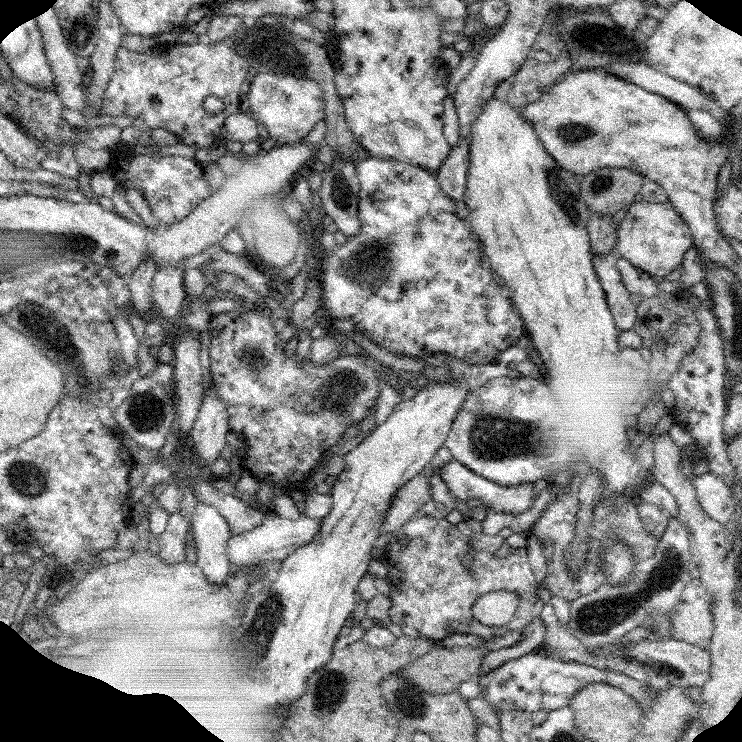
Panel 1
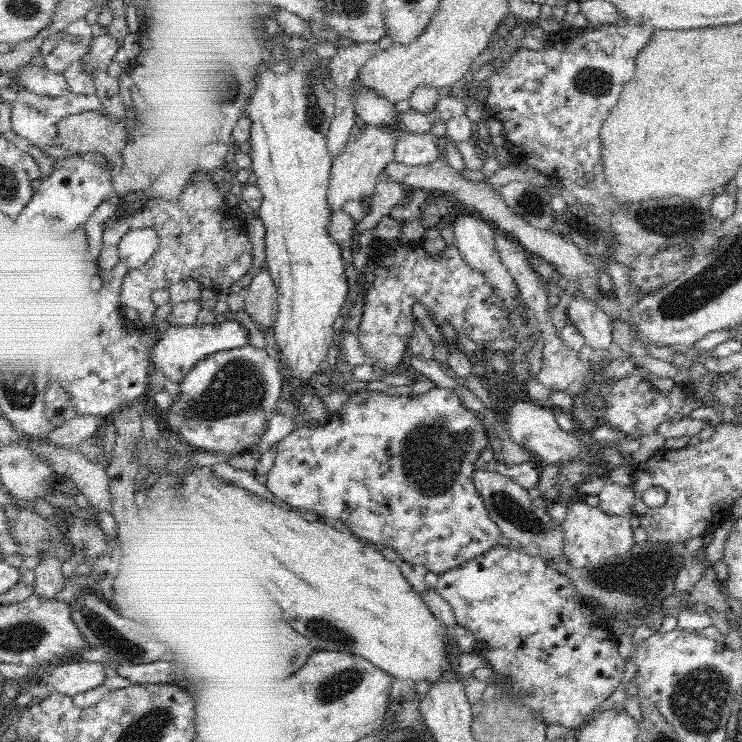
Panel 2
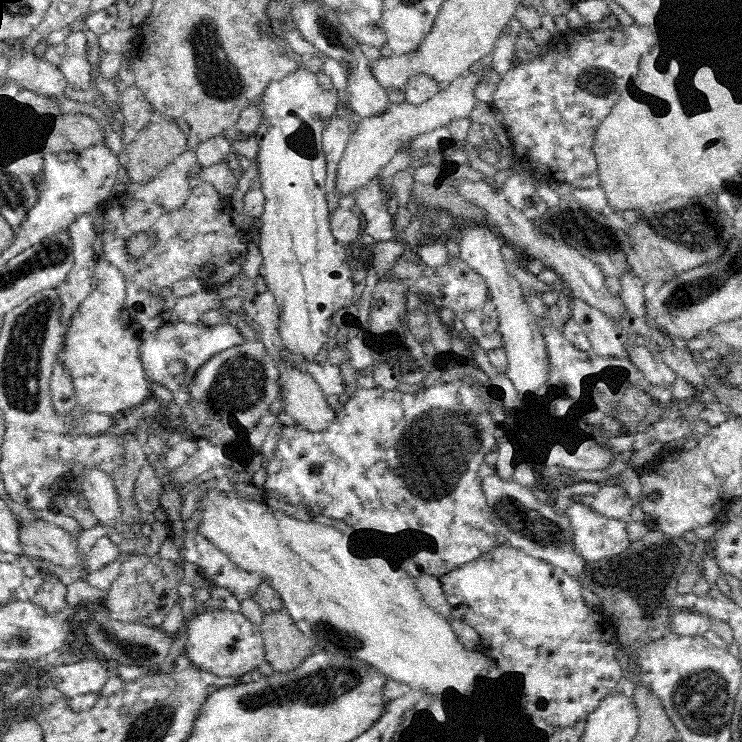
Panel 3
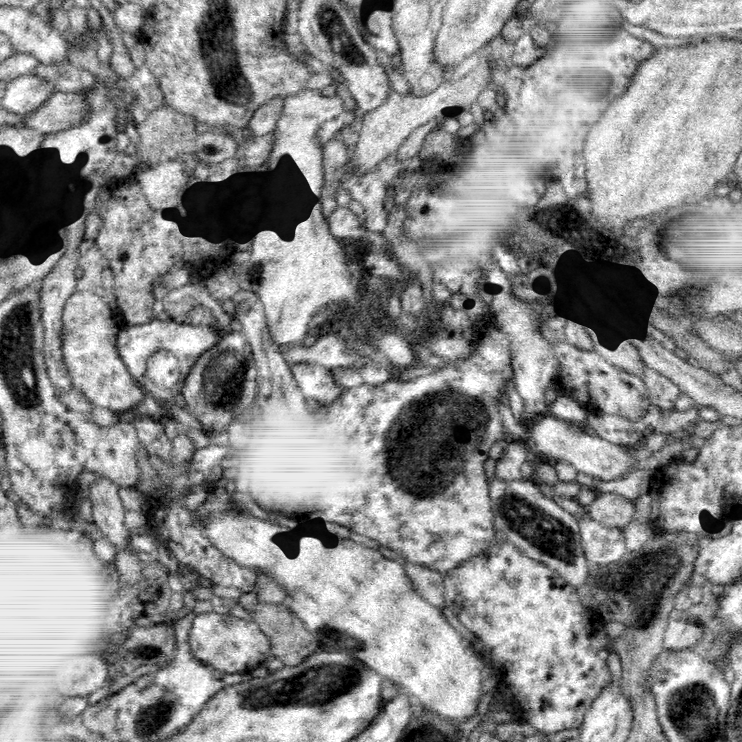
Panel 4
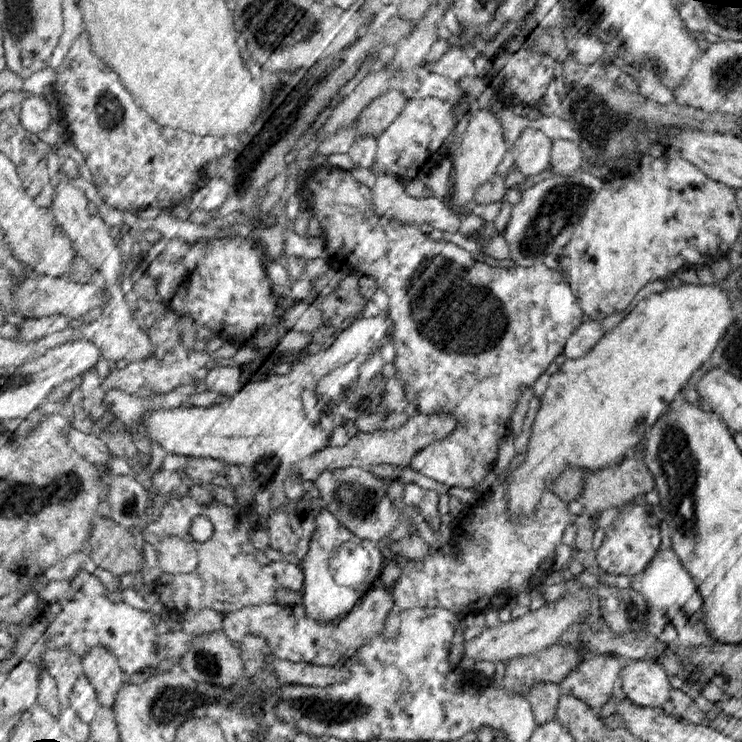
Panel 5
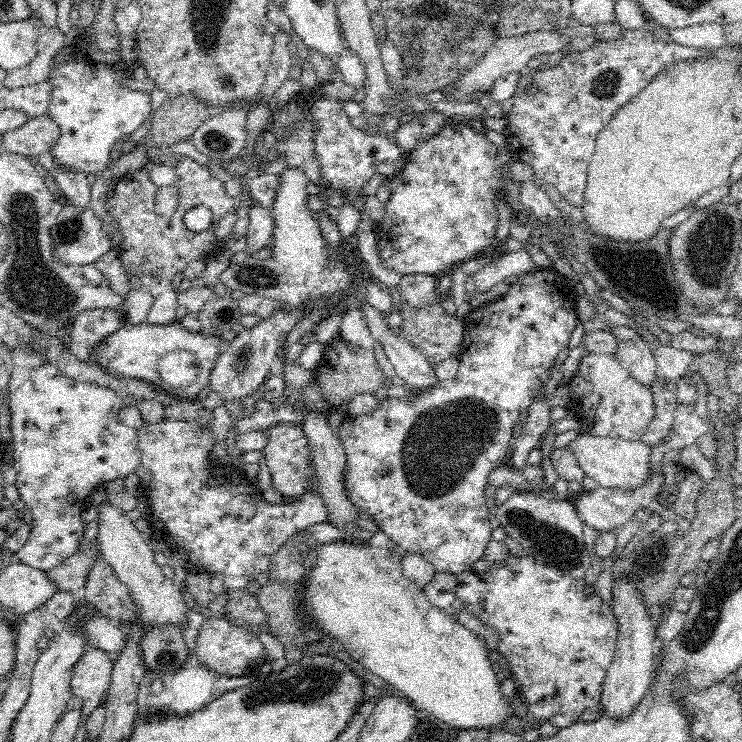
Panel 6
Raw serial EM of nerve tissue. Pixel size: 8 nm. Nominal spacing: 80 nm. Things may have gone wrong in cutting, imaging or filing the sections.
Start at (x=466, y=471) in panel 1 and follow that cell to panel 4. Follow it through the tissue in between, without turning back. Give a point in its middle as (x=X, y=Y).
(x=132, y=345)

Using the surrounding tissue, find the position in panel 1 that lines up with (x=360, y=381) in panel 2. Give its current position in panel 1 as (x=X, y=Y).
(x=386, y=369)

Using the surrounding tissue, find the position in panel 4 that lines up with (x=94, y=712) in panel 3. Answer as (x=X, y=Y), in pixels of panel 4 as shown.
(x=89, y=711)

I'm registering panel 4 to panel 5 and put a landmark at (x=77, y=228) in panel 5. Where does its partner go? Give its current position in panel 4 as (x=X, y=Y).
(x=487, y=55)

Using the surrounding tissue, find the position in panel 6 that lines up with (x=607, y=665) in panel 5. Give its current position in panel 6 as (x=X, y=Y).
(x=103, y=636)

